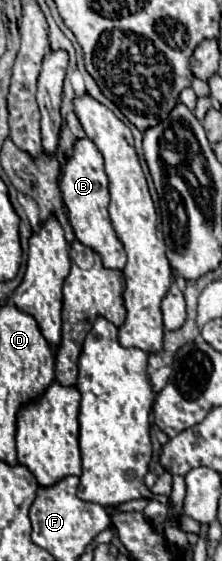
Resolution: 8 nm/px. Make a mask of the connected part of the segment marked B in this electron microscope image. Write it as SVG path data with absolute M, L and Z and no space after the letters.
M88 138L76 140L74 154L68 158L68 162L64 166L60 190L62 190L62 198L68 206L68 218L74 228L76 238L84 246L92 248L102 258L104 268L122 270L126 264L126 252L122 248L122 242L118 240L118 236L114 234L114 228L112 228L112 222L108 216L110 194L108 194L108 178L104 172L104 158Z

